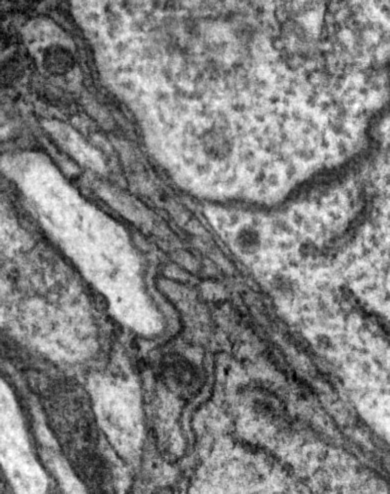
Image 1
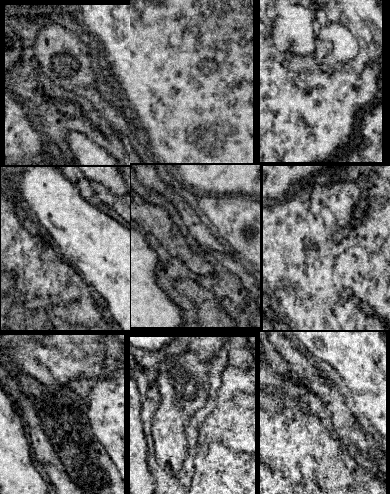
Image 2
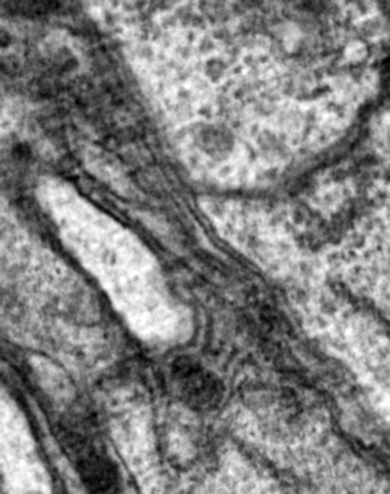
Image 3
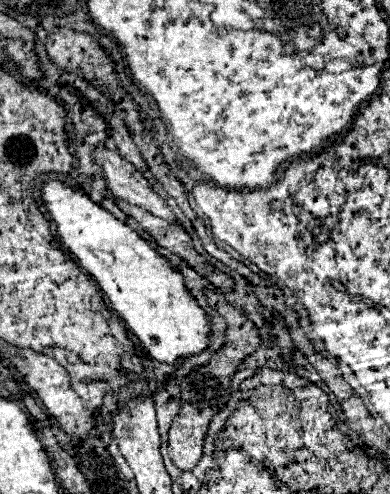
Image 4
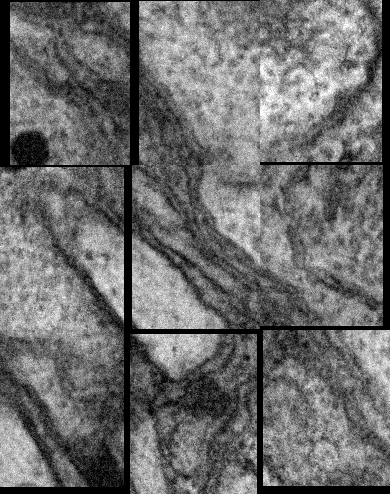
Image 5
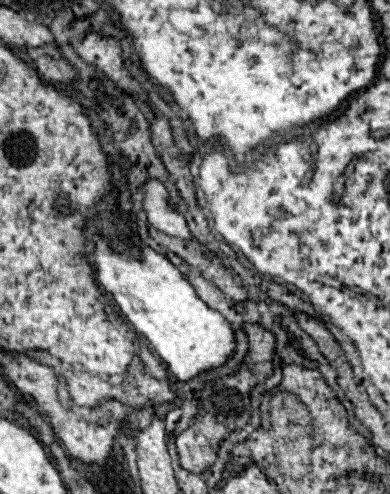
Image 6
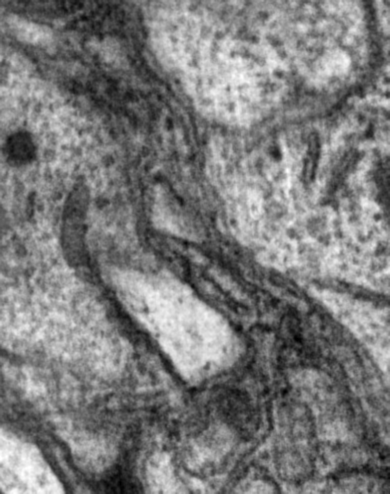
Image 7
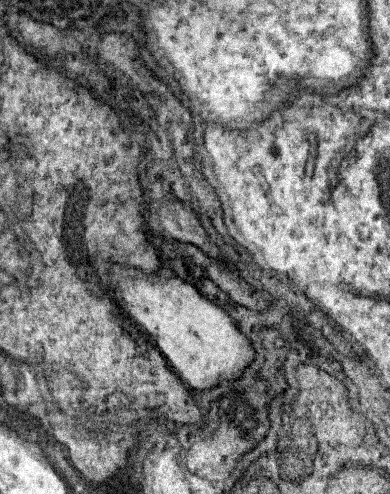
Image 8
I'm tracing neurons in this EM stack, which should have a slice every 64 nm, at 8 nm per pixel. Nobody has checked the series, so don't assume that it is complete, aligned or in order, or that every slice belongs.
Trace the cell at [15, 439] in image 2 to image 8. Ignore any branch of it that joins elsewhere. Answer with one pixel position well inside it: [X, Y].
[35, 490]

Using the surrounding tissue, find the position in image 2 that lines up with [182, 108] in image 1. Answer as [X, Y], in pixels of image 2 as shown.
[174, 106]

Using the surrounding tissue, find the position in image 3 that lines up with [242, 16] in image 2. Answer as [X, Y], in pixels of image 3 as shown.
[250, 18]

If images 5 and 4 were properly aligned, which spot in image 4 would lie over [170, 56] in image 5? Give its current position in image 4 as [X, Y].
[161, 56]

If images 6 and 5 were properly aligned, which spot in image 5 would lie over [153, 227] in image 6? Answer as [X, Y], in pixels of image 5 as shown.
[155, 226]

